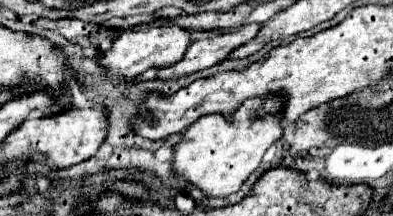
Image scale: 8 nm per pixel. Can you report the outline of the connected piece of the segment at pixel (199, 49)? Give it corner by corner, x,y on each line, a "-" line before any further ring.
261,23
243,25
239,29
231,29
227,33
221,33
217,37
201,39
189,45
185,57
177,65
169,65
163,69
157,69
159,79
179,79
185,75
191,75
195,71
203,71
213,67
215,63
221,63
229,57
229,53
241,45
245,45
249,39
253,39
261,29

